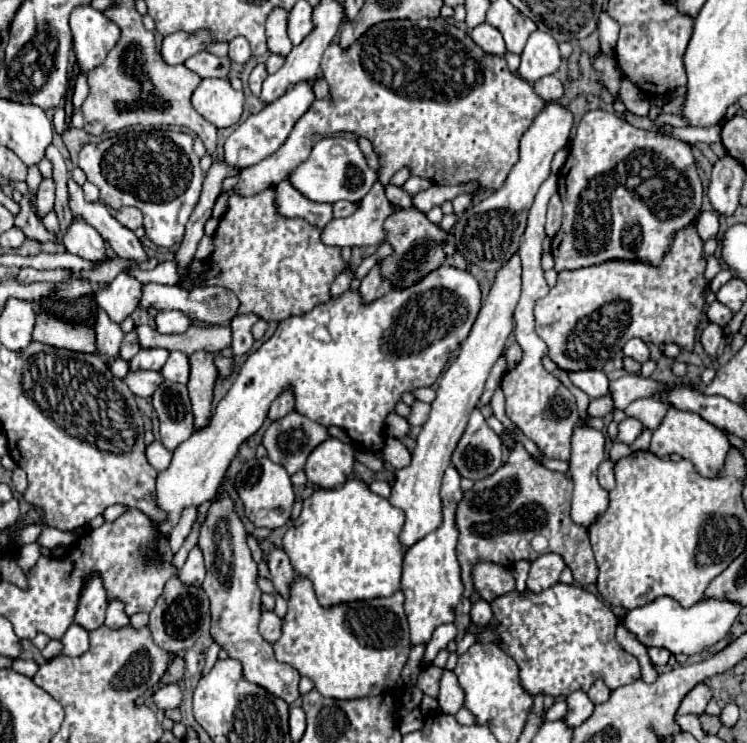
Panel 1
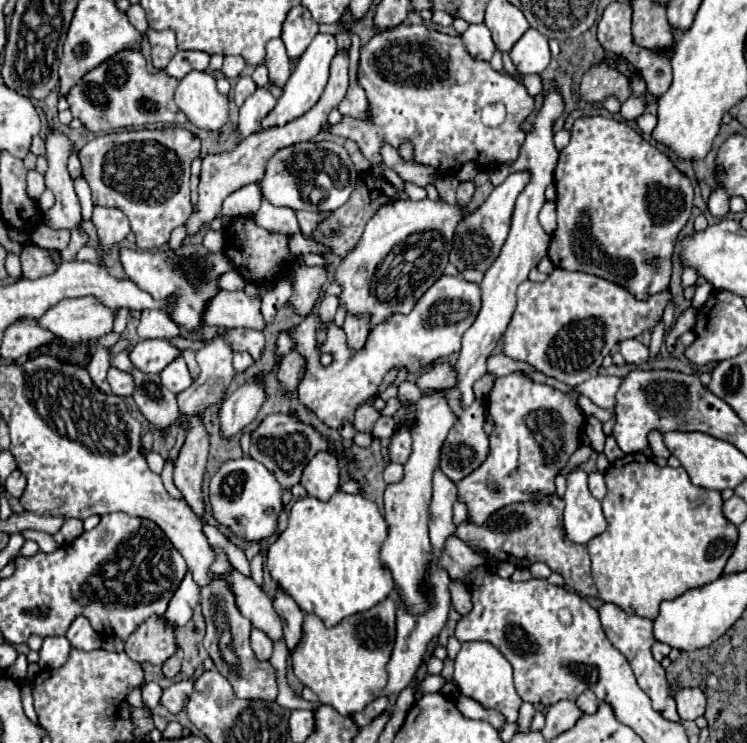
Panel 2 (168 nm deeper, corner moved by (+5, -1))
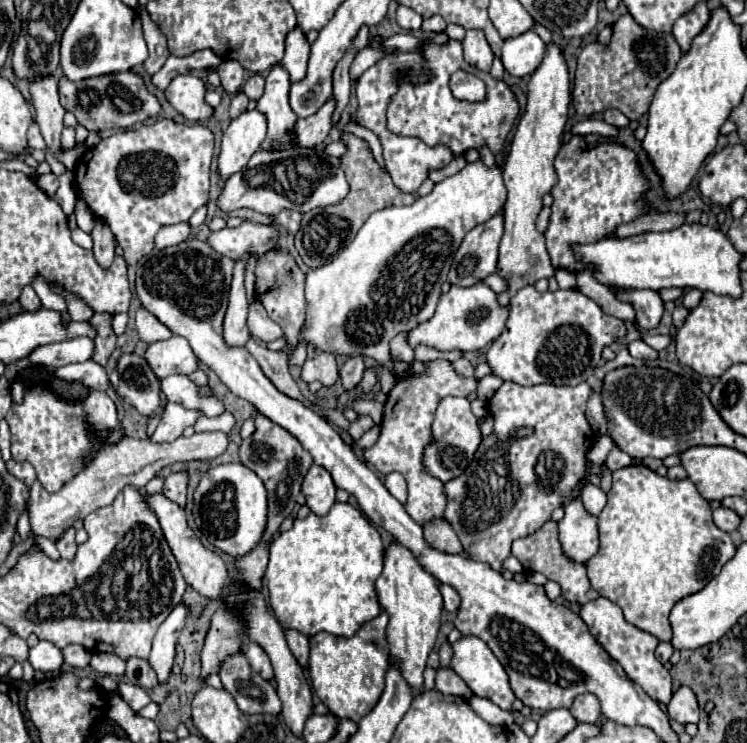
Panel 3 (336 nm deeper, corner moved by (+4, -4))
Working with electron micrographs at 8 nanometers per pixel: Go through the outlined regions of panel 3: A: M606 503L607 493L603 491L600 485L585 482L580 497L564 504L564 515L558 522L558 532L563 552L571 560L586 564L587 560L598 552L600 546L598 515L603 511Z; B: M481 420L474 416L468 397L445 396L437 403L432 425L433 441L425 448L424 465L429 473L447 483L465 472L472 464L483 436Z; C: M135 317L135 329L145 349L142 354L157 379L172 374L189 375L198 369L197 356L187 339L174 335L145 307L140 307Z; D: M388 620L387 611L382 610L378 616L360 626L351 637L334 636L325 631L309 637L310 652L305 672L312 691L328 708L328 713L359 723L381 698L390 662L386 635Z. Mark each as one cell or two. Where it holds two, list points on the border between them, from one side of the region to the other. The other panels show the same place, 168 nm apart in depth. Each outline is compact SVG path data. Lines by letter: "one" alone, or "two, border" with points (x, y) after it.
A: two, border (580, 496), (584, 507), (597, 515)
B: one
C: two, border (173, 335), (165, 339), (152, 341), (144, 346)
D: one

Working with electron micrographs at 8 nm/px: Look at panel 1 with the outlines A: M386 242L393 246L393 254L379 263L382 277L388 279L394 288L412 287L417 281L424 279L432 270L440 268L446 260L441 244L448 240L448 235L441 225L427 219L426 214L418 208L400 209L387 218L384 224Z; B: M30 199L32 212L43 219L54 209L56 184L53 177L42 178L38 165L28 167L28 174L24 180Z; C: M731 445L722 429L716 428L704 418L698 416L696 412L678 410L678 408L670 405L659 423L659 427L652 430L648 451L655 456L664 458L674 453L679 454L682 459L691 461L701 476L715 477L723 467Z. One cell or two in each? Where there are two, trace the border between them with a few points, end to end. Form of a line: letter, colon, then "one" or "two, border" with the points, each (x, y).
A: one
B: two, border (43, 178), (36, 191), (38, 214)
C: one

